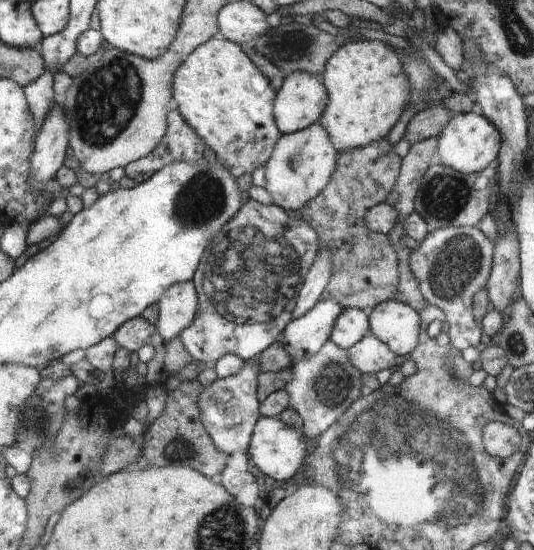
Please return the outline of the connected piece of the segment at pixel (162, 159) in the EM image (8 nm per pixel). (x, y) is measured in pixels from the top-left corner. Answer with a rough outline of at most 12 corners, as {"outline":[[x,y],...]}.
{"outline":[[174,106],[158,148],[124,169],[136,184],[179,161],[206,144]]}

